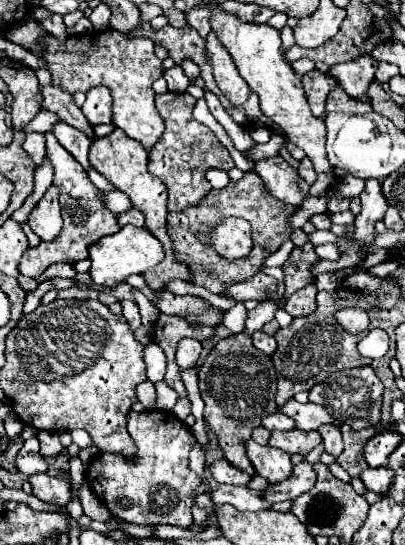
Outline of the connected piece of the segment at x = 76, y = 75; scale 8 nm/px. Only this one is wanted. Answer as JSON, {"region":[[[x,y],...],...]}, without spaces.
{"region":[[[91,31],[85,35],[71,35],[63,43],[55,37],[43,41],[47,45],[45,61],[49,65],[53,85],[69,93],[86,93],[91,87],[105,85],[113,93],[113,123],[123,129],[131,139],[137,139],[147,153],[151,153],[157,139],[163,135],[165,123],[155,109],[155,91],[153,81],[163,75],[161,59],[153,53],[151,39],[125,39],[123,33],[109,31]]]}

